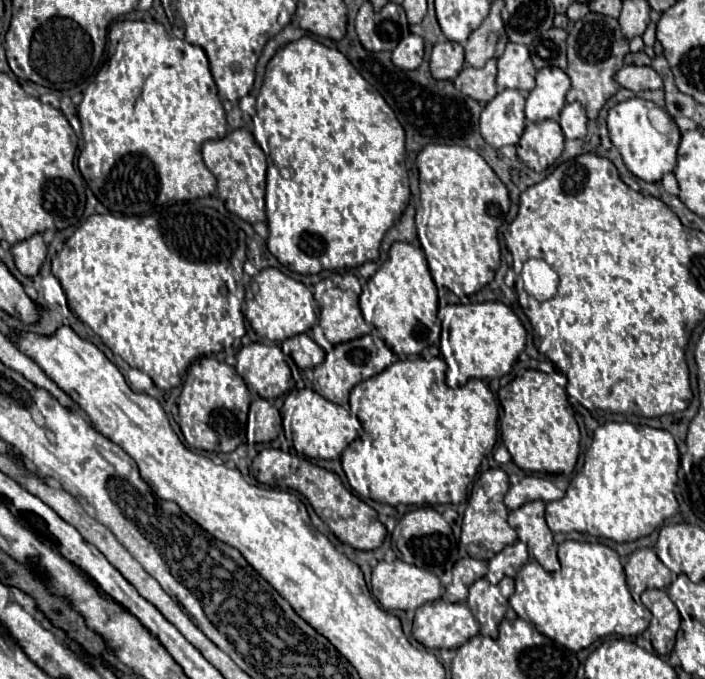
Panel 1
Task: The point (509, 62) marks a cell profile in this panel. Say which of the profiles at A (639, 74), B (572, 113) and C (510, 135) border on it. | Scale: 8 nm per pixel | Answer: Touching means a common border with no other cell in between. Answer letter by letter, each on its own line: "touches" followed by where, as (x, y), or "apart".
A: apart
B: apart
C: touches (514, 89)

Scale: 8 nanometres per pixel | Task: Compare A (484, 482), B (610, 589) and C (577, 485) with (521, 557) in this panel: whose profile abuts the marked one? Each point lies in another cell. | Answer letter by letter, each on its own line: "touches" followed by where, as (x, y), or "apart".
A: touches (501, 549)
B: touches (520, 567)
C: apart

